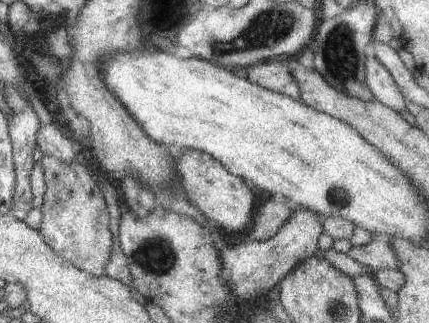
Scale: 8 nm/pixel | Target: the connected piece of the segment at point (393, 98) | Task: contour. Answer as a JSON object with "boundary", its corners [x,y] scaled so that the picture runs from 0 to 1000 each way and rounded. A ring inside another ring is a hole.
{"boundary":[[[853,139],[851,238],[853,263],[874,310],[907,337],[918,337],[928,353],[944,341],[946,310],[932,291],[923,257],[900,217],[900,207],[876,183],[872,152]]]}

